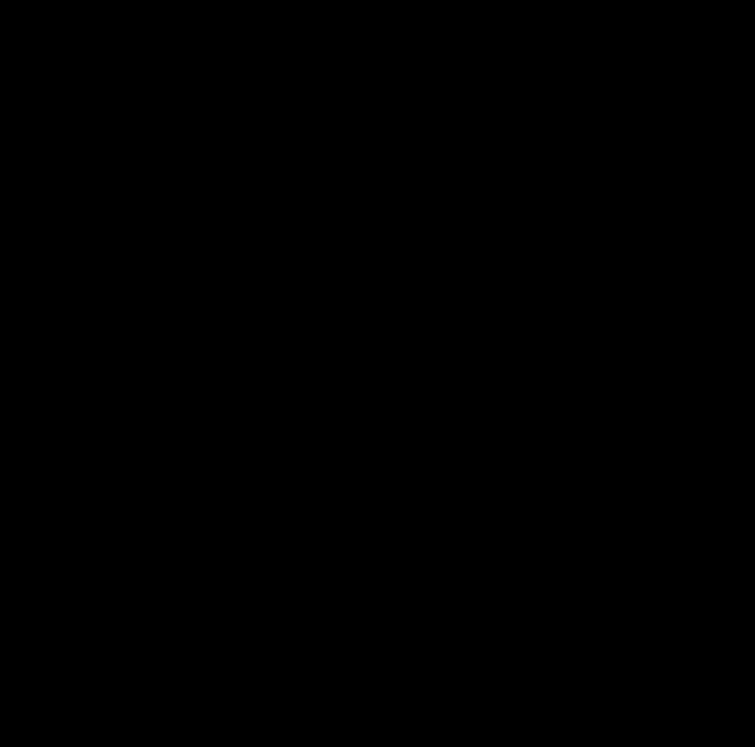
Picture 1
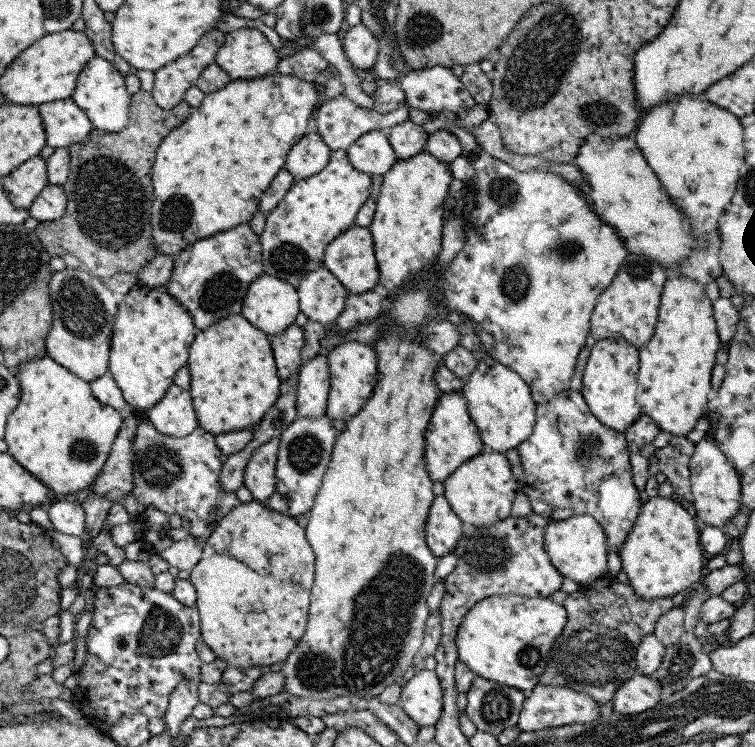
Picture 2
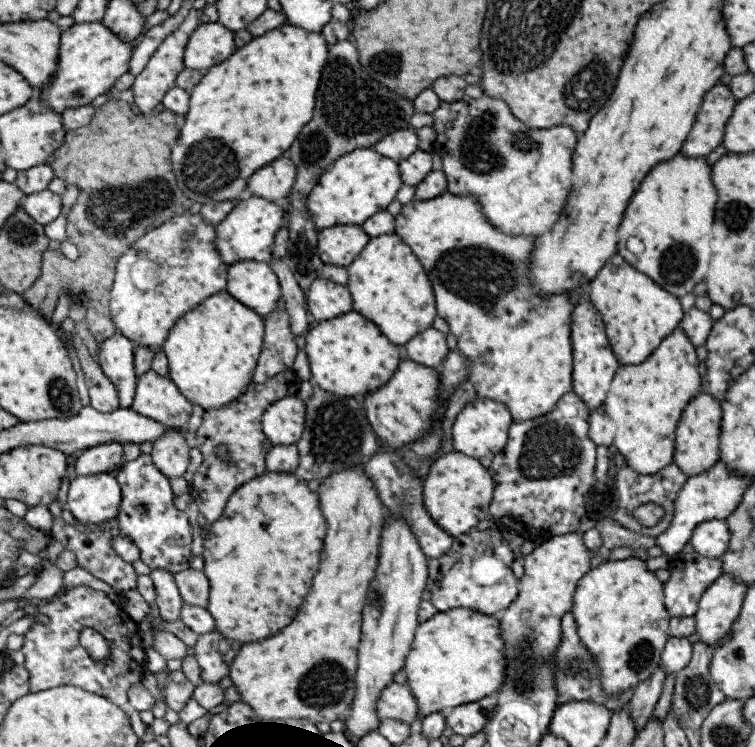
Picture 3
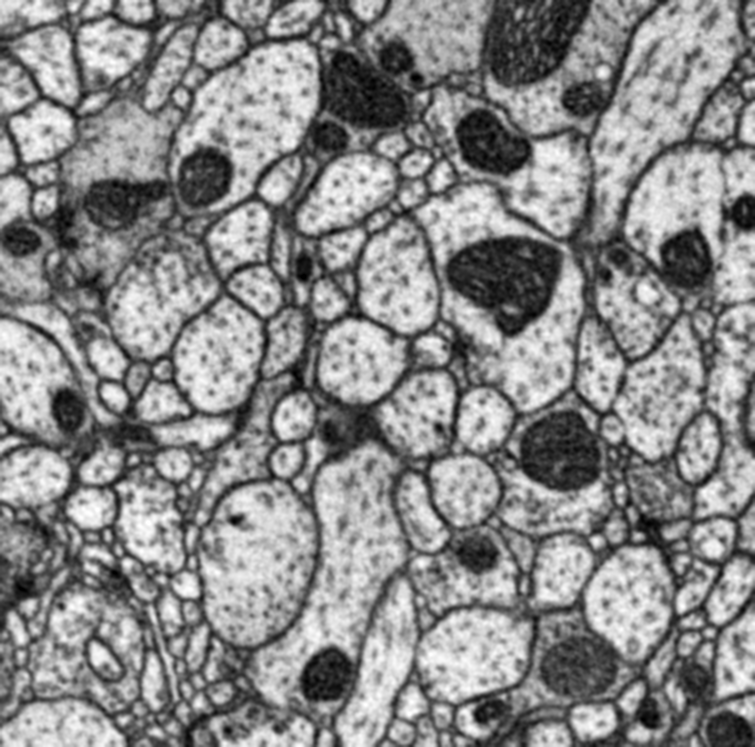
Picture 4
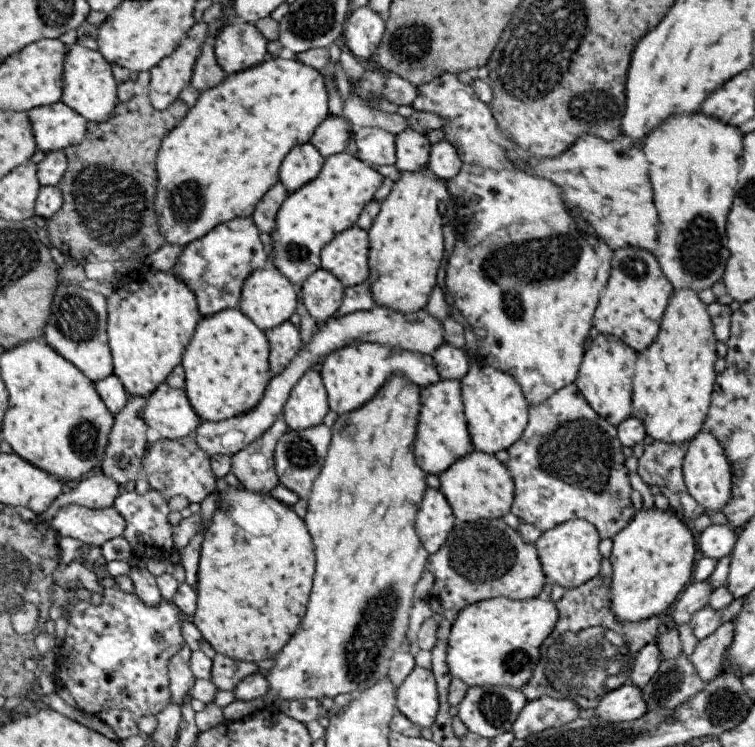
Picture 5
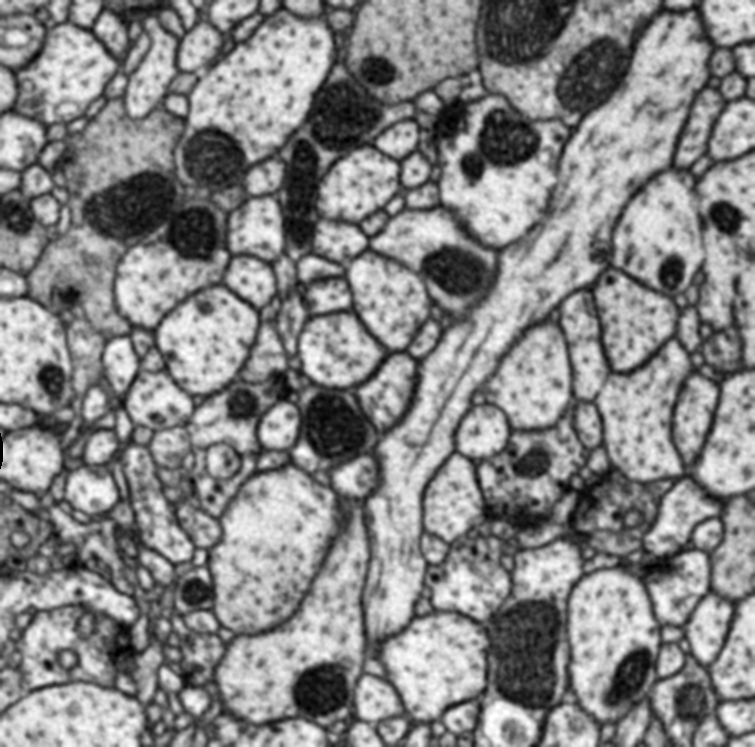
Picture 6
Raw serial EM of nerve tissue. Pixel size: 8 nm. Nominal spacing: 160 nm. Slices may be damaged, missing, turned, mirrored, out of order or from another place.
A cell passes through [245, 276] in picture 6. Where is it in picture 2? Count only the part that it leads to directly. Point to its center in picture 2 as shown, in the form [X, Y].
[270, 305]

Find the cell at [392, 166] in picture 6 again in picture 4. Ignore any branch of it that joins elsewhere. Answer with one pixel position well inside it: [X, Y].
[347, 190]

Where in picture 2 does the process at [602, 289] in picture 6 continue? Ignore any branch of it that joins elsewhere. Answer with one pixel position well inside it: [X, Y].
[628, 310]

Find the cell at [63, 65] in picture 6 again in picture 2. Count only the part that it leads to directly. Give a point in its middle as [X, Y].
[153, 28]

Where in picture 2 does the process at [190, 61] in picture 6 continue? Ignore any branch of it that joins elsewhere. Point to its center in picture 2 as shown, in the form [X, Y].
[244, 55]

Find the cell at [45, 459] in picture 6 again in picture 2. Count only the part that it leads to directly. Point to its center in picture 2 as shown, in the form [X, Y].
[5, 484]

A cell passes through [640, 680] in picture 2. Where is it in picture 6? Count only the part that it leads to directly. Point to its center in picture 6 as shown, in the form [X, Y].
[568, 728]

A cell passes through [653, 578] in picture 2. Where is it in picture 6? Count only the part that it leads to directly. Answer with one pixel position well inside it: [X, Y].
[614, 640]

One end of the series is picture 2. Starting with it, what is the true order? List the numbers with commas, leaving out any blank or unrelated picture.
2, 5, 4, 3, 6

